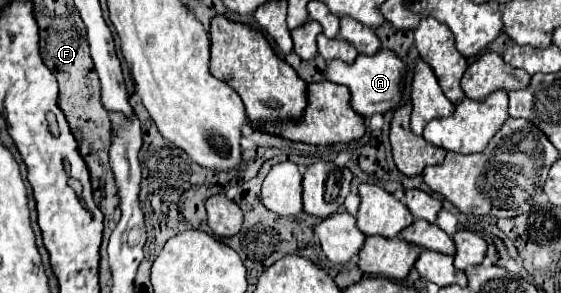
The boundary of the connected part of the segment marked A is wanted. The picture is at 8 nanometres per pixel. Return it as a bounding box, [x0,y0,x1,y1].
[323,49,407,117]

